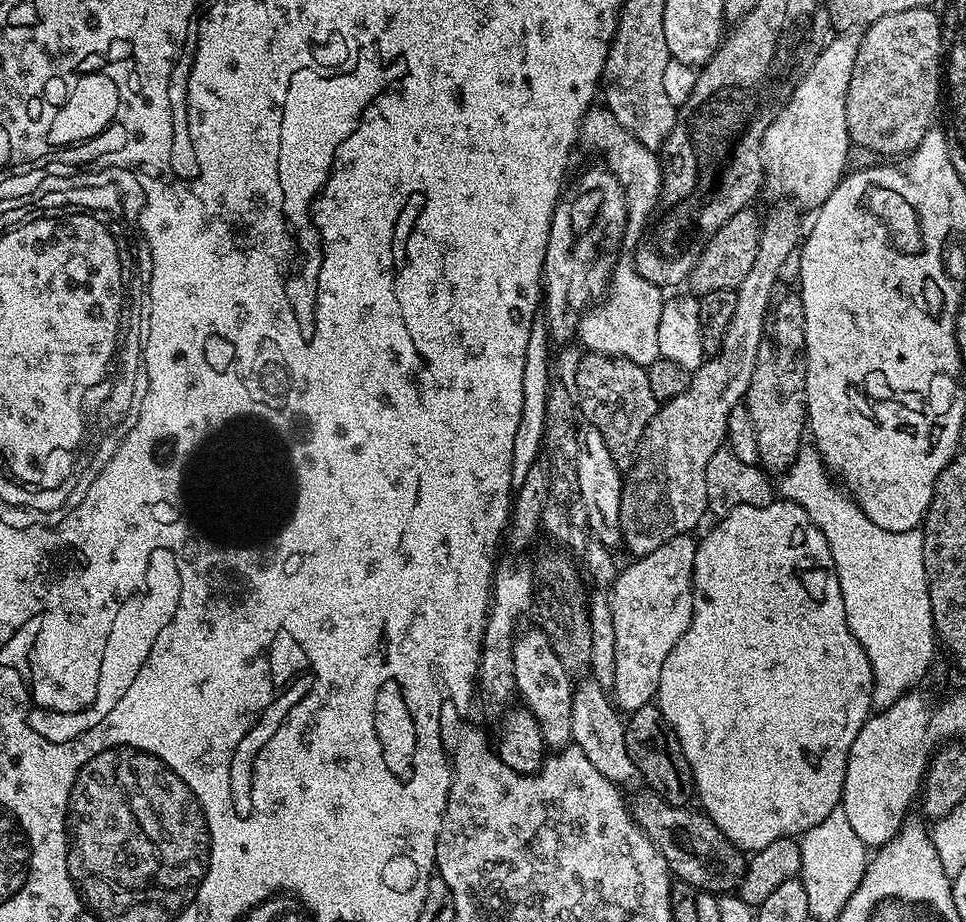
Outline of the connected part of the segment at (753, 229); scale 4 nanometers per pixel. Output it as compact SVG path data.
M750 206L743 208L711 236L710 242L703 248L698 262L694 264L693 270L685 277L684 284L688 286L686 290L689 295L699 298L713 290L735 291L740 287L746 275L750 274L750 269L757 258L758 238L762 225L761 217L757 216L753 210L754 208Z

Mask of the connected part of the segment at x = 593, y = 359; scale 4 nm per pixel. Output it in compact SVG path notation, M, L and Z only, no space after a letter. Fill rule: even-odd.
M594 351L584 355L576 364L576 377L570 380L574 389L574 403L579 415L602 434L617 467L627 470L632 466L636 447L658 407L654 390L650 390L648 369L624 356L604 355Z

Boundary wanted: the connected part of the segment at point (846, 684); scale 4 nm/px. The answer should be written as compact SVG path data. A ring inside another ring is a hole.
M785 499L767 504L765 508L738 506L717 524L720 525L696 545L692 567L692 621L662 666L658 707L666 722L676 731L682 754L686 754L686 762L690 762L694 792L700 795L699 807L703 815L712 819L714 826L718 826L718 830L735 848L751 854L762 850L762 846L770 846L770 842L778 842L778 838L803 836L835 808L841 807L850 746L854 746L858 730L862 730L874 708L873 679L867 654L847 625L842 590L830 546L819 526L806 514L806 510L802 510L802 506Z

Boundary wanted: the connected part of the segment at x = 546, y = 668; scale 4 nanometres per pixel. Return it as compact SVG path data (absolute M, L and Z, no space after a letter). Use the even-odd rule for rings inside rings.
M532 626L519 633L514 642L514 682L523 707L534 714L534 722L538 722L538 730L542 730L545 745L552 750L563 750L572 744L572 727L570 726L570 710L572 709L572 689L574 680L564 669L558 654L554 654L554 646L550 646L550 638L539 626Z

